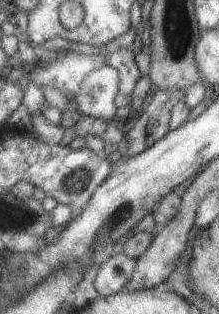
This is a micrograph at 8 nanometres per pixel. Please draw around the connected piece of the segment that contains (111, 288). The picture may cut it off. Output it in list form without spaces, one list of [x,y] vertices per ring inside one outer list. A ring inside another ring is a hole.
[[[118,248],[116,254],[98,270],[96,288],[100,296],[114,296],[122,292],[130,284],[136,264],[138,260],[130,258],[122,248]]]

